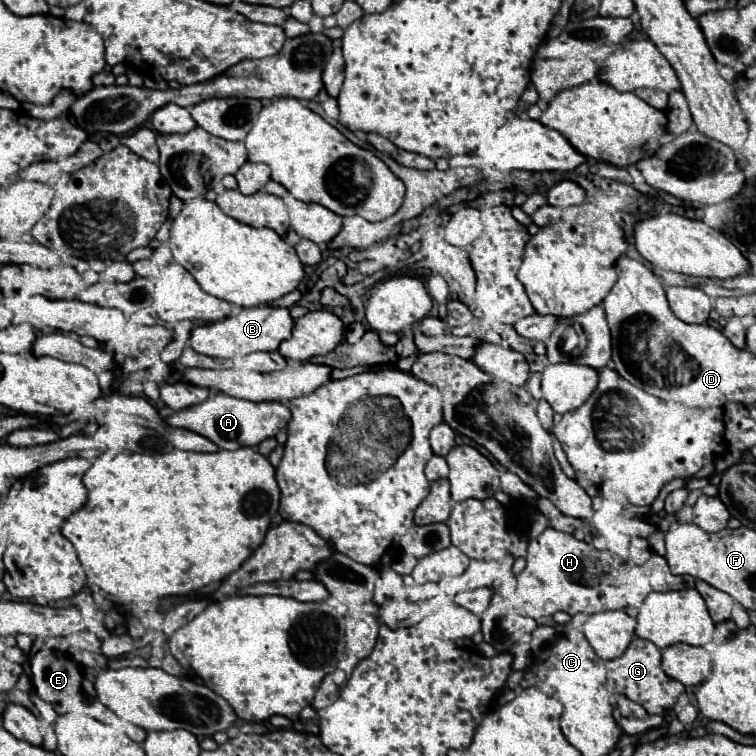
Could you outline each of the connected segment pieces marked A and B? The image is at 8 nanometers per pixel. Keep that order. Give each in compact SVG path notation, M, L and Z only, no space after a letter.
M211 391L211 395L203 403L175 411L165 421L173 427L183 427L199 435L205 435L219 449L239 449L239 447L257 447L261 441L275 437L289 423L289 419L291 413L283 403L277 401L255 403L255 401L245 401L245 399L229 397L225 393Z
M259 305L259 307L241 309L237 315L229 315L223 321L217 321L213 325L195 327L191 333L189 345L191 349L207 357L235 359L235 357L243 357L255 351L277 351L279 343L291 337L291 329L293 329L293 319L287 307Z

